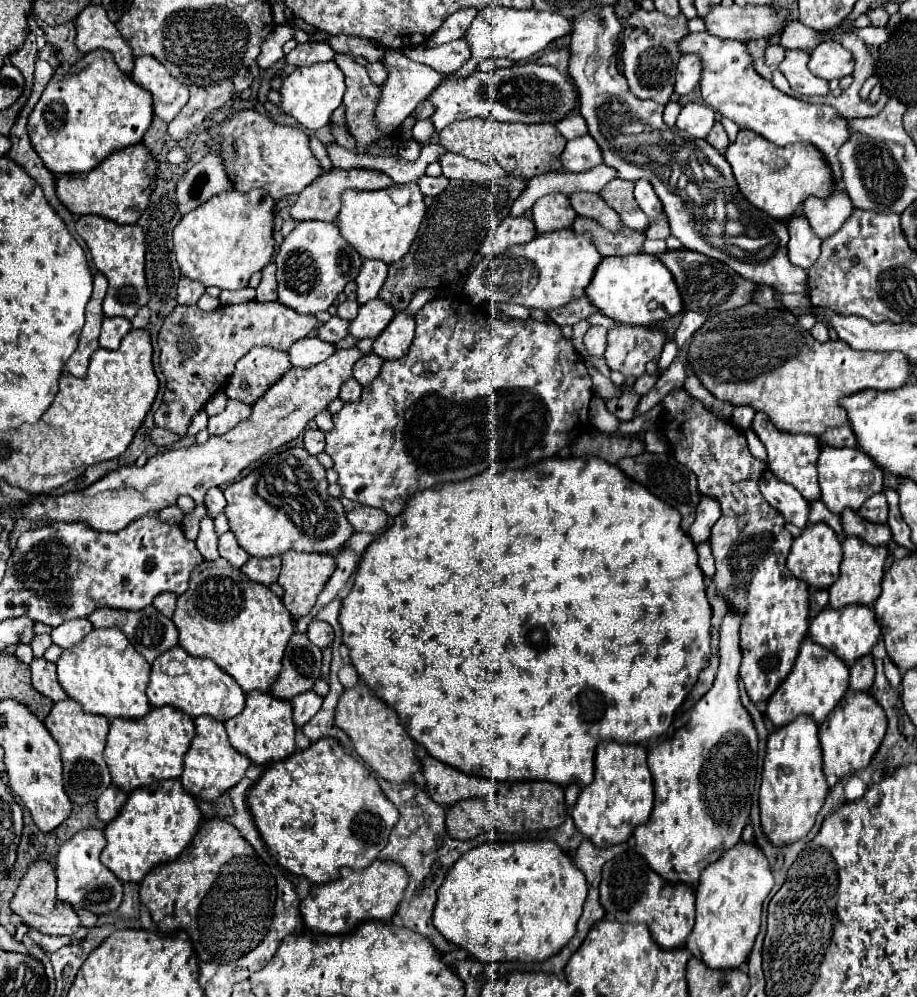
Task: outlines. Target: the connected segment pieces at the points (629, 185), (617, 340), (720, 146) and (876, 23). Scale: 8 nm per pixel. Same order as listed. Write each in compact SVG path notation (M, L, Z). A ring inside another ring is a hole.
M613 179L603 191L601 197L607 201L609 207L613 207L621 221L635 229L635 231L645 231L647 229L647 217L641 211L641 207L637 205L635 197L633 197L633 181L627 179Z
M615 325L607 331L605 361L609 369L627 377L641 377L649 361L659 363L667 333L661 327Z
M719 121L713 125L711 133L707 135L707 143L709 143L711 147L715 147L719 153L723 153L723 151L727 149L729 139L727 139L727 133L723 131L723 127L721 127L721 123L719 123Z
M881 7L867 11L867 17L869 17L869 21L871 21L873 27L885 27L887 21L889 21L889 15Z

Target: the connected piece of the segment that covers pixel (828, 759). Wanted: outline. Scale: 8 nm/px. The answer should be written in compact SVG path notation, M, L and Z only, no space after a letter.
M849 689L839 701L839 705L827 715L823 725L825 727L819 727L819 741L823 749L823 771L825 775L833 773L839 779L843 779L845 775L851 775L869 765L869 761L873 759L883 741L887 717L881 705L877 705L877 701L871 697L871 693Z

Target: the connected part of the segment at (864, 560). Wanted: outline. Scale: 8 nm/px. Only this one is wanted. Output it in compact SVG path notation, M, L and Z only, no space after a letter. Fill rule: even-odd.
M845 537L843 539L843 563L839 579L829 587L829 607L841 609L849 603L863 603L871 605L881 593L883 569L889 557L889 549L885 545L869 545L859 537Z

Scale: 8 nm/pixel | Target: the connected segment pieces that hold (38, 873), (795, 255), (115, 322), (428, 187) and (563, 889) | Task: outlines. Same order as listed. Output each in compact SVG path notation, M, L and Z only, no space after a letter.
M33 861L17 891L15 891L15 897L11 901L11 909L13 913L17 913L23 923L27 923L31 929L37 929L41 933L49 933L49 935L71 935L77 931L79 927L79 917L75 913L75 909L63 901L57 899L57 893L55 893L55 869L49 861Z
M803 215L789 221L789 237L789 261L801 269L809 269L809 265L813 265L813 261L817 261L821 253L821 239L813 233Z
M115 317L103 319L103 327L101 327L101 335L99 335L99 345L105 349L117 349L121 339L131 331L131 323L123 317Z
M423 175L423 177L417 181L421 193L423 193L423 195L433 195L433 197L435 197L437 193L441 193L441 191L447 187L447 183L449 183L449 179L443 177L443 175L439 175L439 177L427 177L427 175Z
M533 839L515 843L483 843L461 855L449 869L445 885L437 891L433 923L445 939L453 941L483 963L543 961L553 953L559 953L573 937L585 897L585 875L555 841Z

